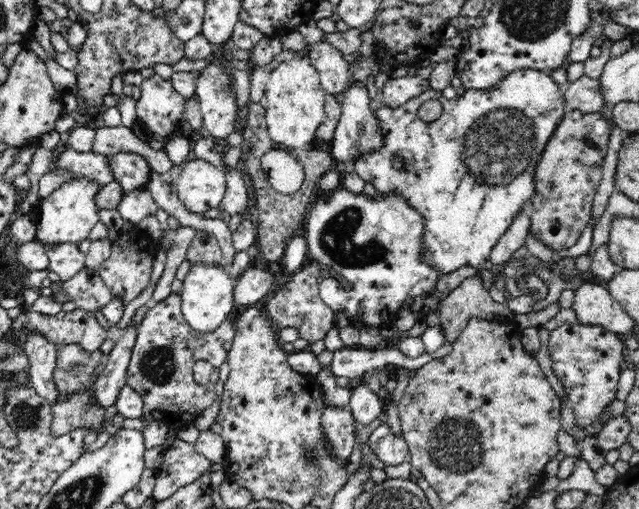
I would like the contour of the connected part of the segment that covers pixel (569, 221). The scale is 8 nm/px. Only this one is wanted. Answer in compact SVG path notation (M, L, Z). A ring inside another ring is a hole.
M569 110L562 118L561 124L555 129L553 138L546 144L541 163L535 171L537 190L531 199L534 210L530 217L529 229L532 230L532 235L536 239L542 241L554 253L560 249L572 247L580 239L586 227L586 220L593 212L594 196L603 176L603 165L609 150L609 137L612 130L607 117L601 112L581 113L578 110Z

